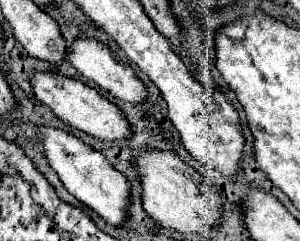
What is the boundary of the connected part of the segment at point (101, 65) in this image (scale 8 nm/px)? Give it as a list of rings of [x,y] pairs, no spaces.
[[[77,37],[73,43],[71,43],[71,49],[67,53],[71,65],[89,81],[93,81],[95,85],[99,85],[103,91],[111,93],[113,97],[119,97],[123,101],[129,101],[129,103],[143,103],[145,97],[147,97],[147,89],[145,85],[135,77],[133,69],[123,63],[105,43],[101,43],[99,39],[91,39],[91,37]]]

